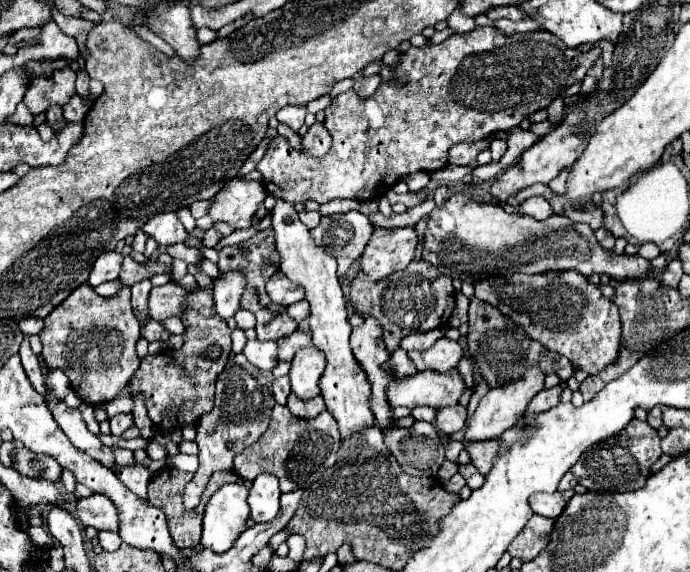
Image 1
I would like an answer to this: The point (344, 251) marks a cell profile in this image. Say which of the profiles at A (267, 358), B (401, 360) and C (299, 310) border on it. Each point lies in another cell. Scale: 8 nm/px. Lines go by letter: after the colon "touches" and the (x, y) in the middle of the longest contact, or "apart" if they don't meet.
A: apart
B: apart
C: apart

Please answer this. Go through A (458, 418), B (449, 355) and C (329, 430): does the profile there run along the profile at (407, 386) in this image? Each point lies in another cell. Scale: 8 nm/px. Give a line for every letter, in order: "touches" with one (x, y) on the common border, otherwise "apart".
A: touches (447, 406)
B: touches (437, 372)
C: apart

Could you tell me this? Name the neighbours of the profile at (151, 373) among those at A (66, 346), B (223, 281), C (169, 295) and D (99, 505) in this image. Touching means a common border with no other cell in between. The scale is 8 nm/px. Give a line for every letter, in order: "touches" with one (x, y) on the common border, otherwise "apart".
A: touches (132, 375)
B: touches (214, 307)
C: touches (187, 305)
D: apart

